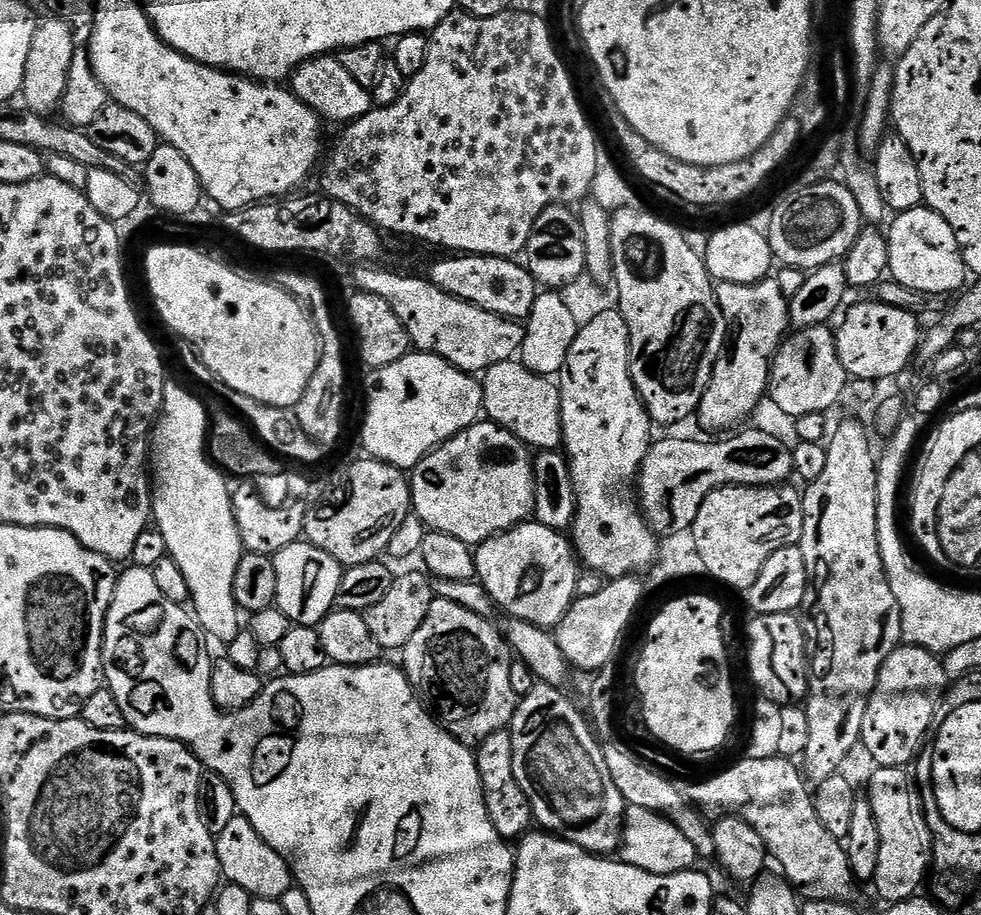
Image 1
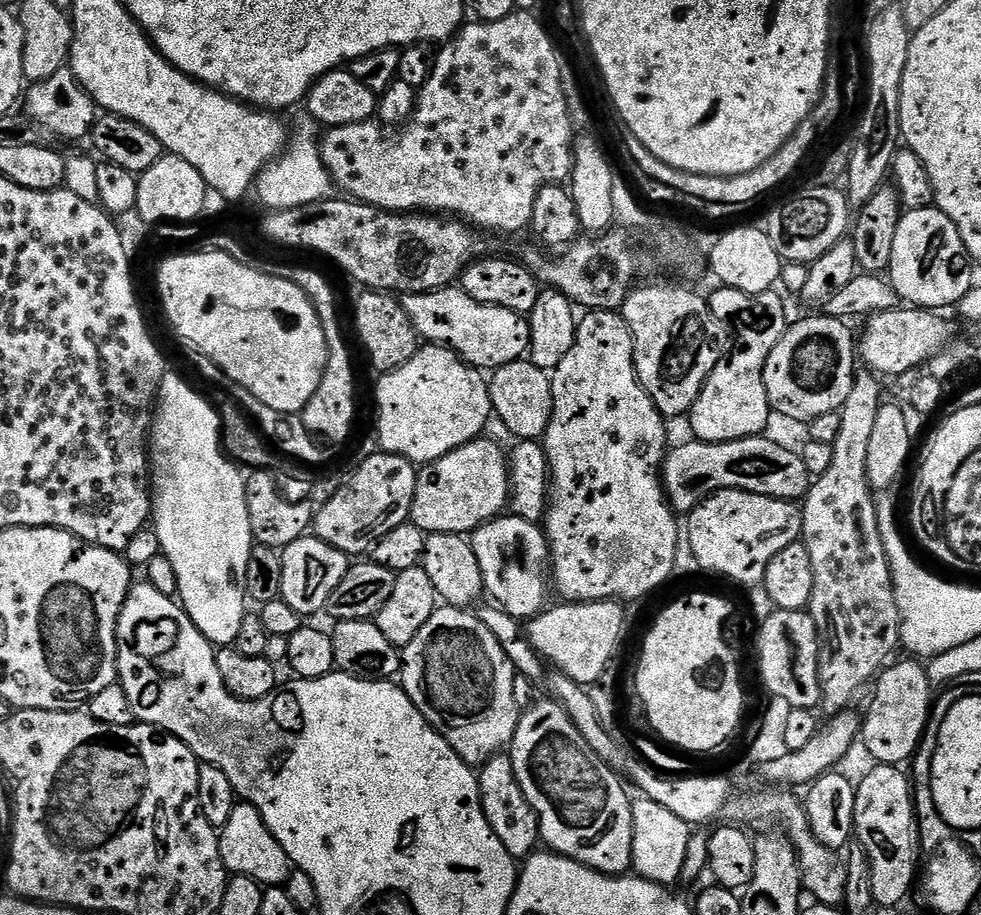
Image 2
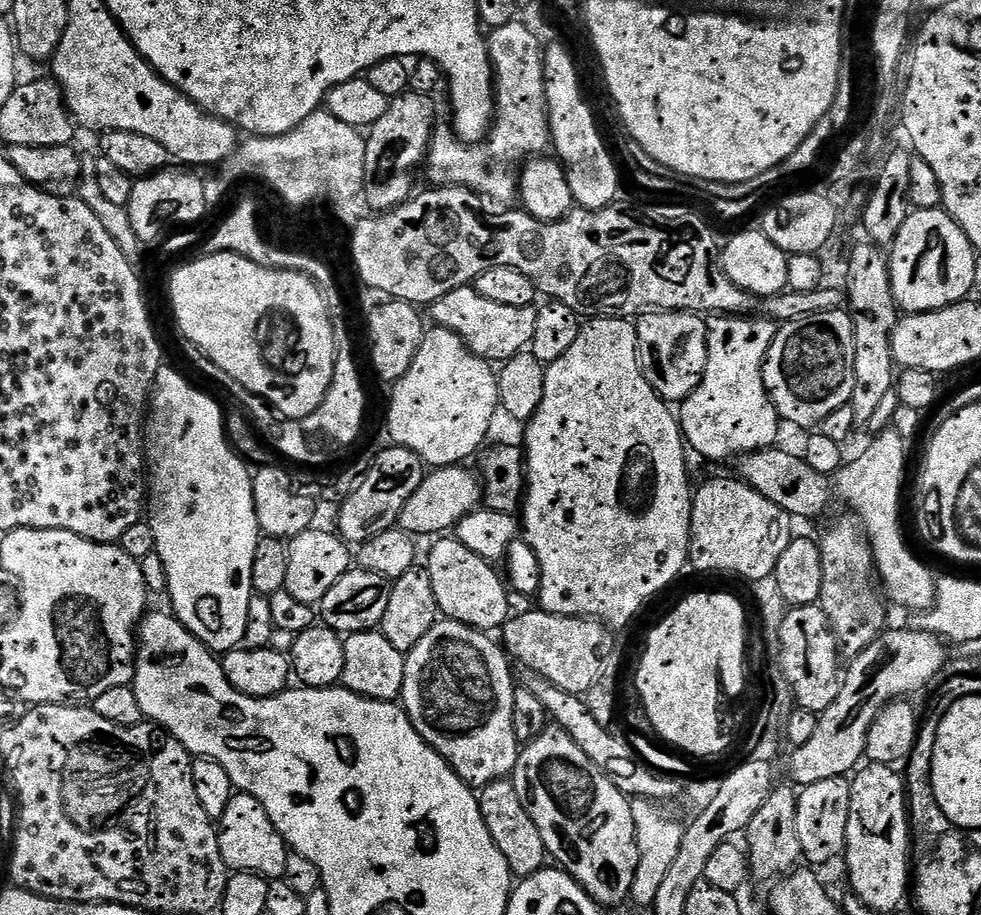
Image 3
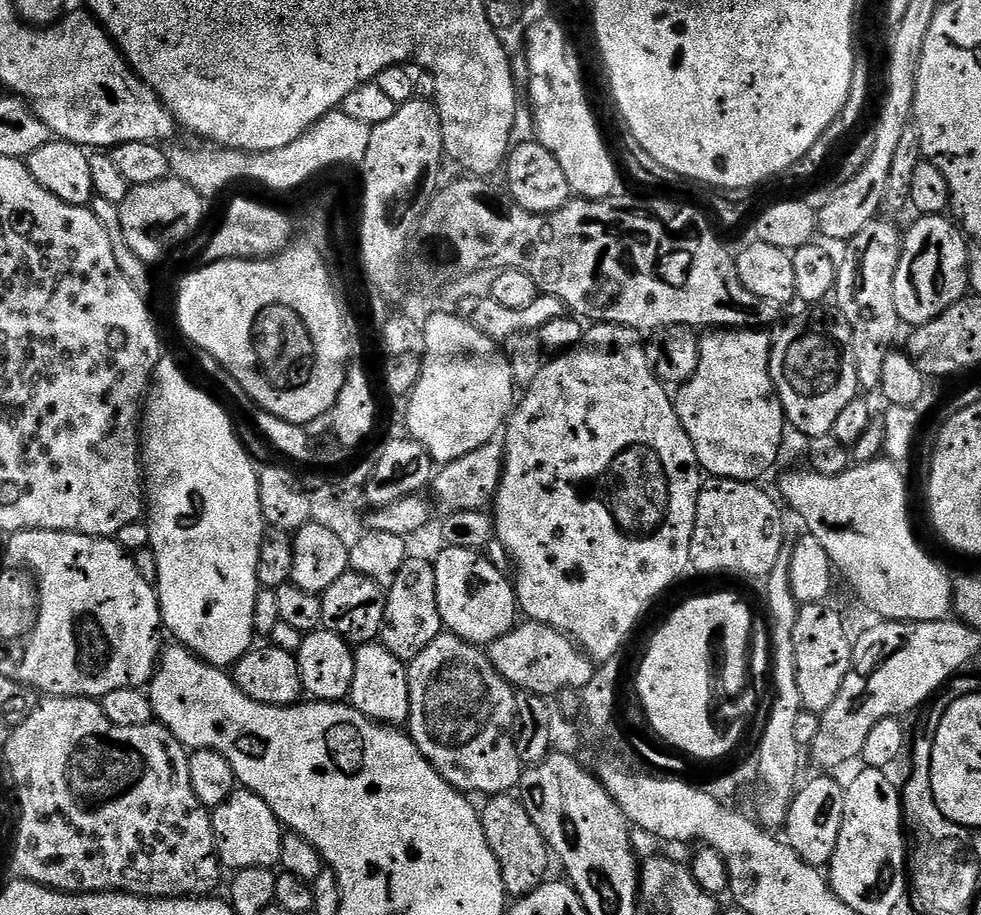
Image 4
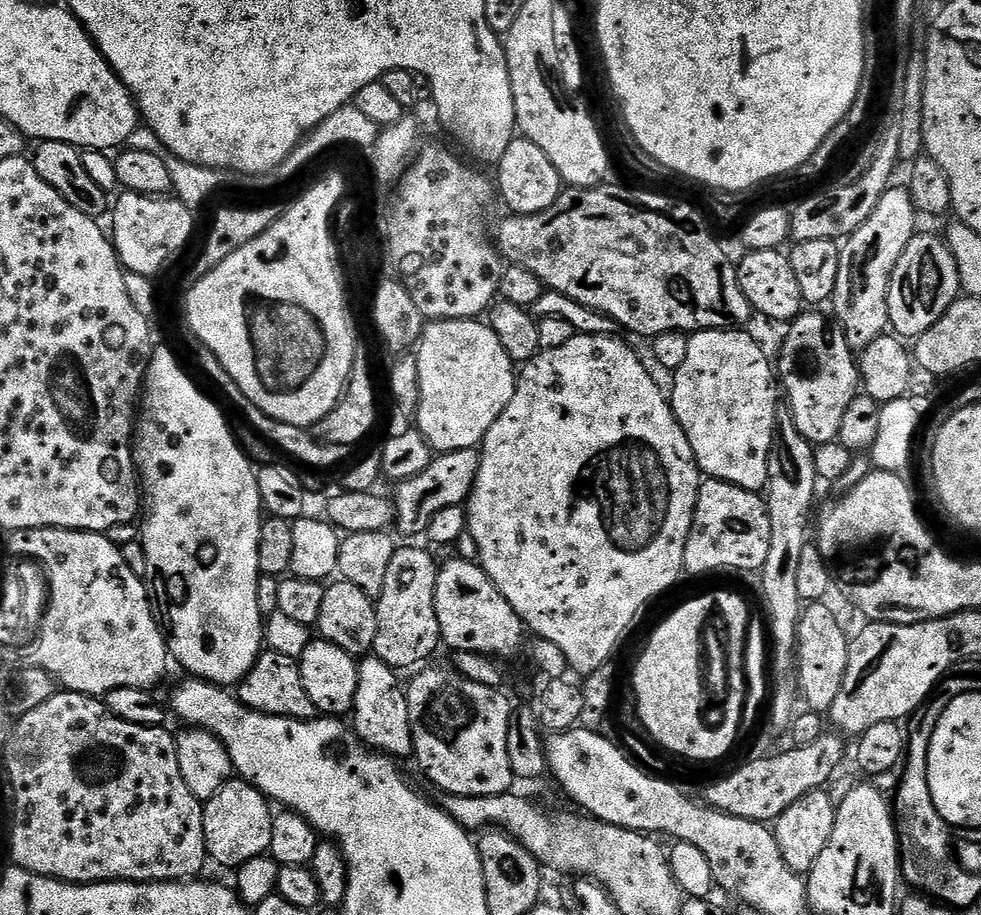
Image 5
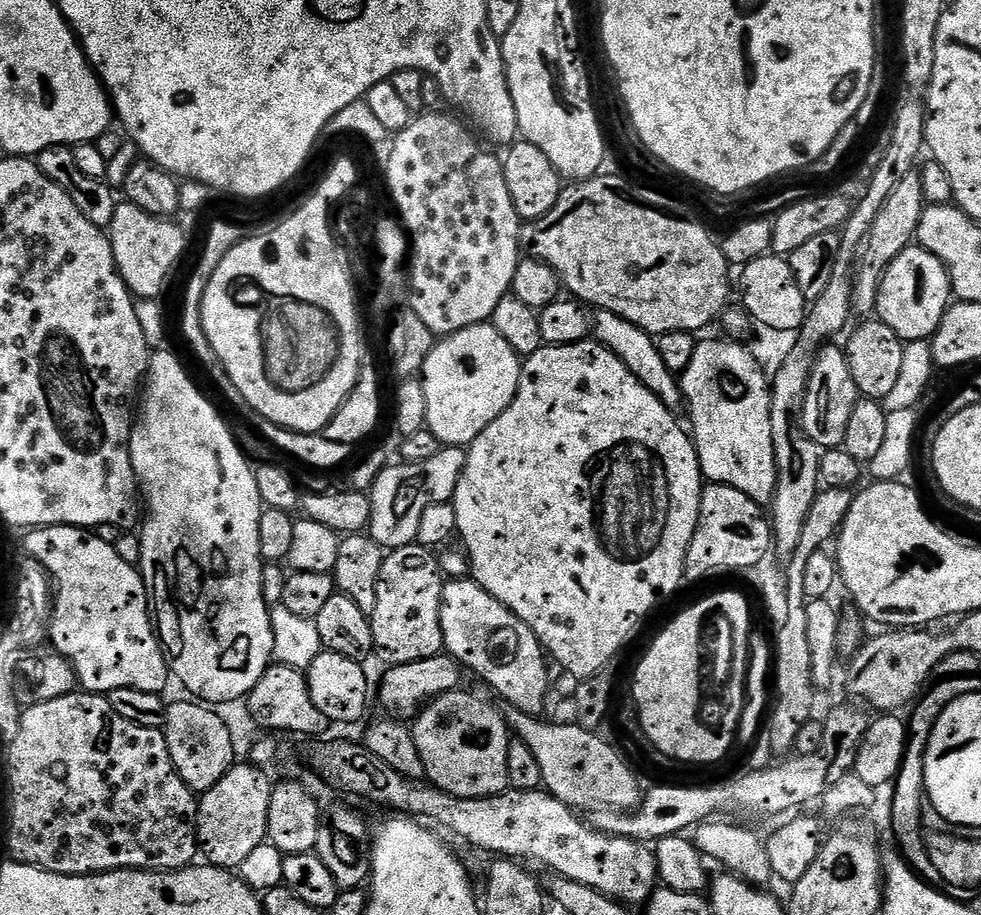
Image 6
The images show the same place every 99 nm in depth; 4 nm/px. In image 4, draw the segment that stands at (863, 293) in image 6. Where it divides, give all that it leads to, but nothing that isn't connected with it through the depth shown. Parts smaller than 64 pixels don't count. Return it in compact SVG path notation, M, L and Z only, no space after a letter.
M877 218L866 222L854 238L847 241L844 261L839 261L836 269L836 286L834 289L835 311L847 322L852 331L852 353L854 366L858 370L858 382L861 389L879 389L882 378L882 362L886 362L889 352L893 351L896 331L902 328L902 321L898 310L894 310L894 274L898 270L900 250L902 247L901 229L896 229L888 220Z

